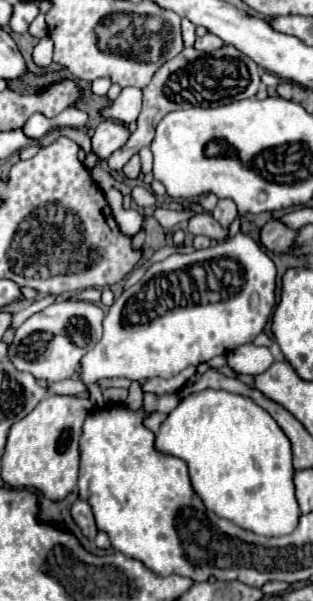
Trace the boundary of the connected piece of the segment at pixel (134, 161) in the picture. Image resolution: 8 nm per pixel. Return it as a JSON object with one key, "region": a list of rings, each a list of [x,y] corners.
{"region":[[[133,155],[133,157],[129,159],[129,163],[123,167],[123,173],[125,173],[125,177],[129,177],[129,179],[139,177],[139,173],[141,173],[141,161],[139,161],[139,155]]]}

